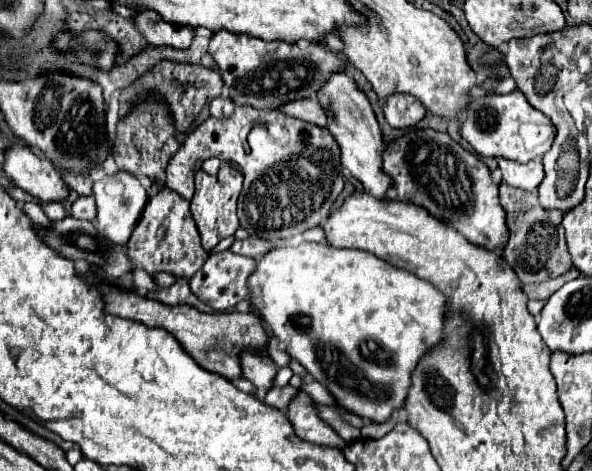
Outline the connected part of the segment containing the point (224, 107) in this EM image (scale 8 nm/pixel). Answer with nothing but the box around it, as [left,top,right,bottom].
[210,98,234,118]

